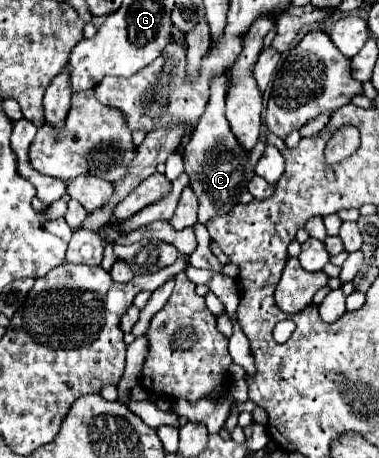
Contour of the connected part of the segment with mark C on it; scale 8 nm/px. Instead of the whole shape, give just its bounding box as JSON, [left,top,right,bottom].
[183,74,255,224]

